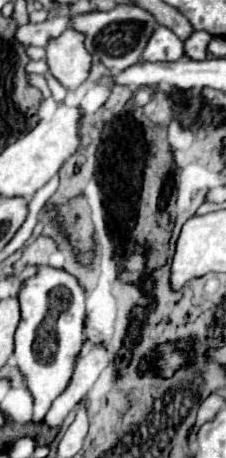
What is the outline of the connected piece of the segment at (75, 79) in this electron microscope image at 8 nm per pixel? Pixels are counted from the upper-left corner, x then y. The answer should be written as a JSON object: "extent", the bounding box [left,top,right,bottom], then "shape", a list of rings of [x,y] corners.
{"extent":[47,29,91,89],"shape":[[[65,29],[59,37],[47,43],[47,65],[51,75],[69,89],[77,89],[89,75],[91,55],[85,49],[85,35],[75,29]]]}

